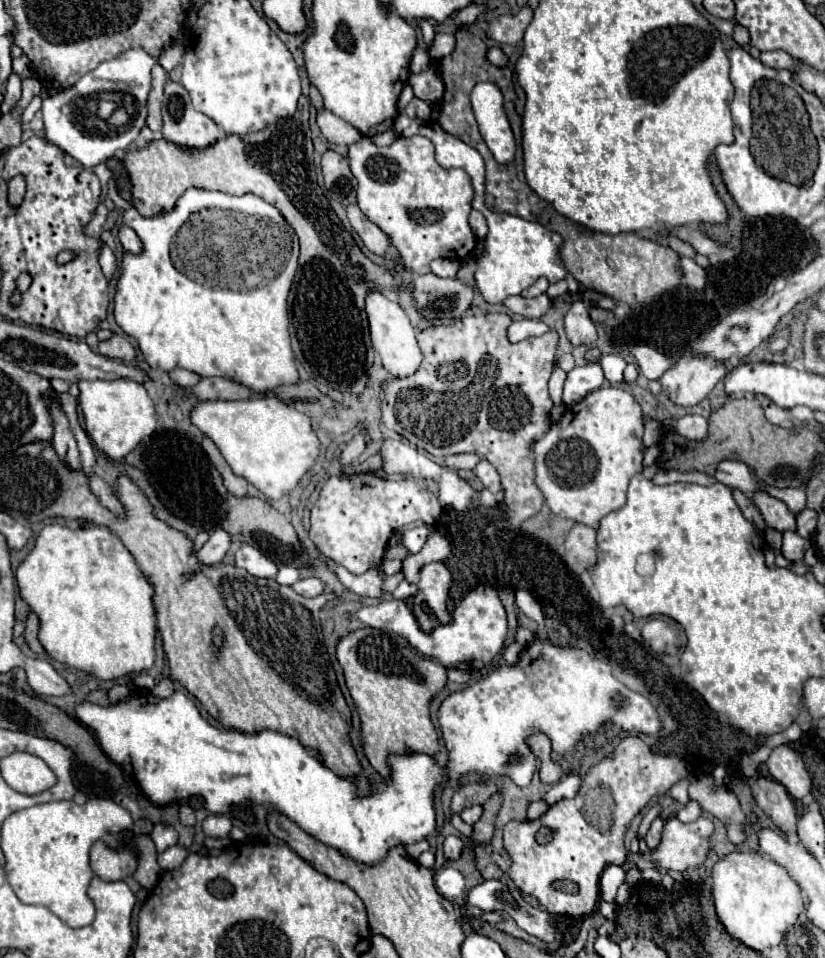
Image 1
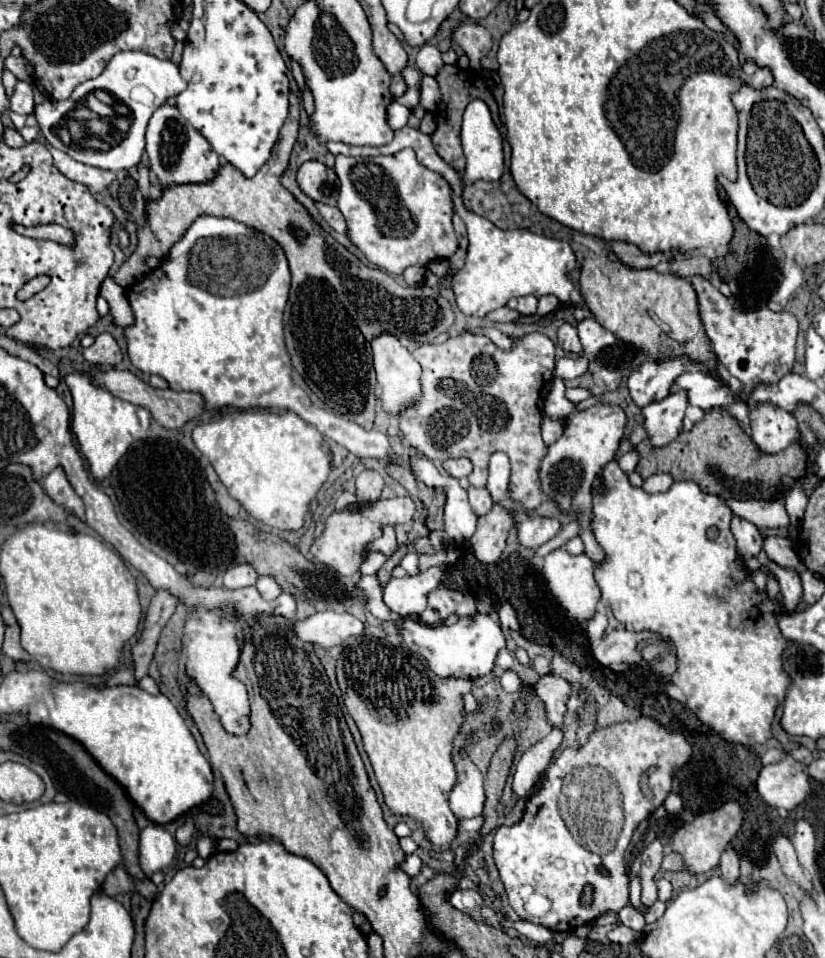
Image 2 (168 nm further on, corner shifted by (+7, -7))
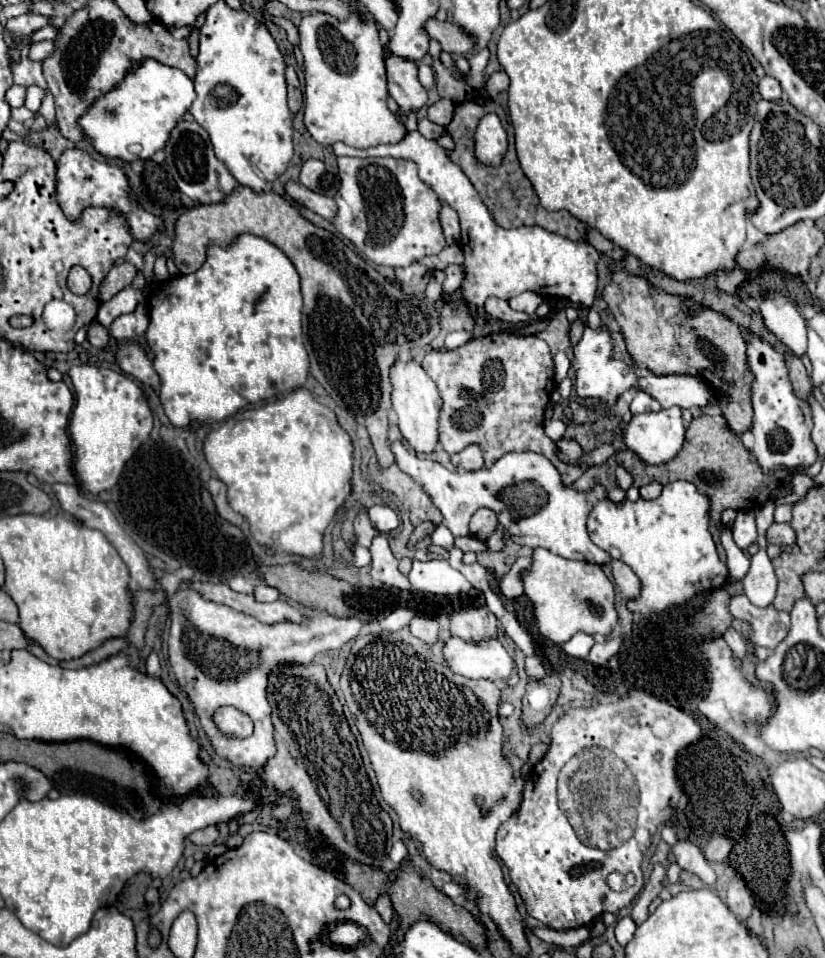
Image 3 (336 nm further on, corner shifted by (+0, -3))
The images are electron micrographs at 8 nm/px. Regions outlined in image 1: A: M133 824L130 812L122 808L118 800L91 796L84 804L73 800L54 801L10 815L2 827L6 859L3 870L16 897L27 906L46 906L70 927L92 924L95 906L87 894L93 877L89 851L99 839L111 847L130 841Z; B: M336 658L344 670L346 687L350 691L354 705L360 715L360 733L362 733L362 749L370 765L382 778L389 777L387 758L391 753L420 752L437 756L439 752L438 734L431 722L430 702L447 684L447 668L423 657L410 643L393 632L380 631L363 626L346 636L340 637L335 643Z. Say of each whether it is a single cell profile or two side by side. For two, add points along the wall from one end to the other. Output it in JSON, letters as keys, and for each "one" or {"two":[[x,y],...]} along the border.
{"A":"one","B":"one"}

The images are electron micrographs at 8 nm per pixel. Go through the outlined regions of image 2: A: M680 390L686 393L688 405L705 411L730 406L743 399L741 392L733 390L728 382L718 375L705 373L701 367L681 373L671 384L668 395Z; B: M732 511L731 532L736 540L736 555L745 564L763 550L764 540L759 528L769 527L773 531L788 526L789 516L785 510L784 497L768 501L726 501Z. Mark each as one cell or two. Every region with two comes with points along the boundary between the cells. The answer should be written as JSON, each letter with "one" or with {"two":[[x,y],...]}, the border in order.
{"A":"one","B":{"two":[[734,515],[736,514],[747,519],[757,529]]}}

